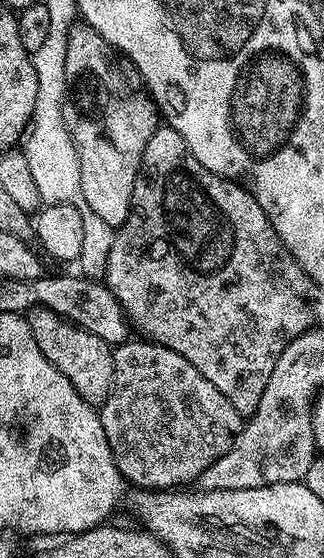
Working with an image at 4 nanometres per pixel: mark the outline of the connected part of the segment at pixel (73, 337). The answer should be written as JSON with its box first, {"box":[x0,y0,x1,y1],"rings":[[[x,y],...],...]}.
{"box":[26,306,114,406],"rings":[[[35,306],[33,310],[27,311],[26,321],[42,356],[46,356],[46,360],[54,364],[54,368],[62,372],[70,384],[74,384],[78,396],[82,396],[82,400],[91,406],[103,406],[114,376],[113,347],[98,340],[94,332],[86,332],[81,326],[72,325],[68,319],[45,306]]]}

